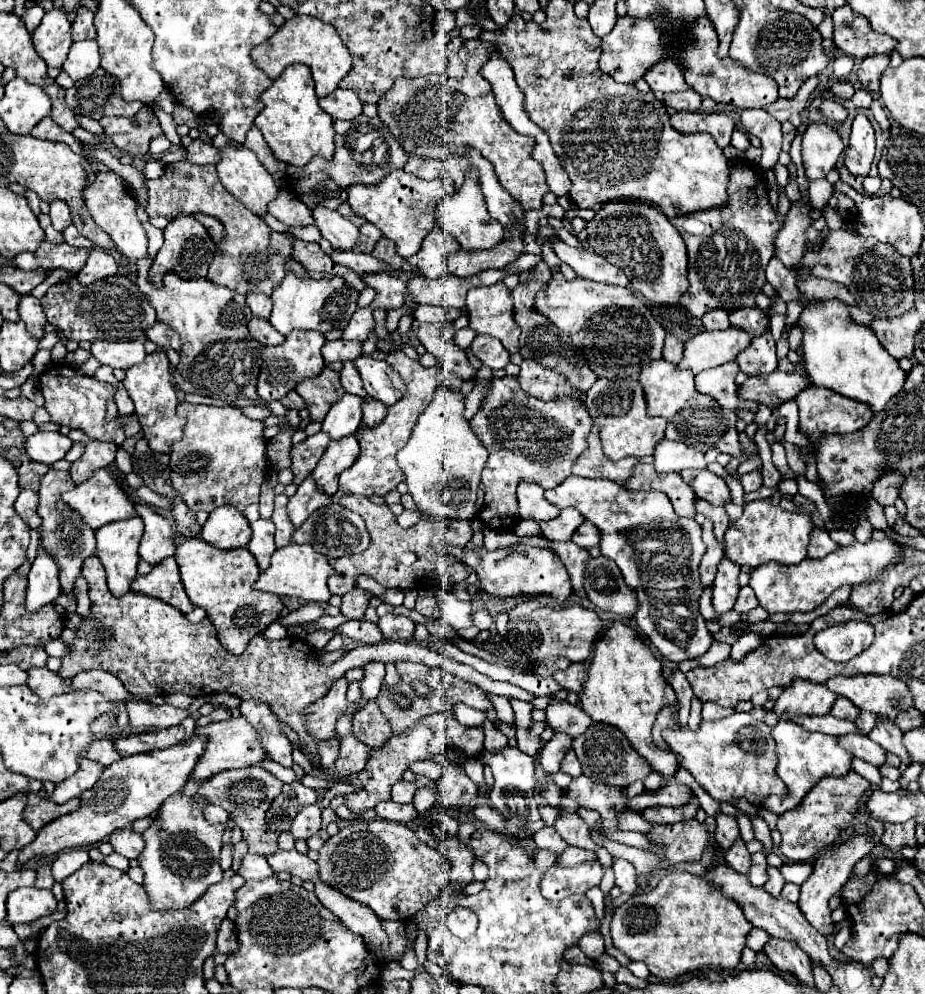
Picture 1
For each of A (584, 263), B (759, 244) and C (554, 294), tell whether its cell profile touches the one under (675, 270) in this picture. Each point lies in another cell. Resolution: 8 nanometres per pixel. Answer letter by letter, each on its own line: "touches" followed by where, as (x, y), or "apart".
A: touches (612, 263)
B: touches (686, 255)
C: touches (635, 291)

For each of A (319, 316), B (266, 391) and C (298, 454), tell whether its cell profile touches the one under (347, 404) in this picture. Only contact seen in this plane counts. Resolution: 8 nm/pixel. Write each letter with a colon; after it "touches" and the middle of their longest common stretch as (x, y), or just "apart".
A: apart
B: apart
C: touches (327, 434)

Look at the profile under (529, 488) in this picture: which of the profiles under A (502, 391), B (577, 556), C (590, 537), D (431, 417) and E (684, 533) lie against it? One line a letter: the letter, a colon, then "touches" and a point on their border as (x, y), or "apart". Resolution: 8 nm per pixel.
A: touches (516, 494)
B: apart
C: apart
D: apart
E: touches (549, 501)

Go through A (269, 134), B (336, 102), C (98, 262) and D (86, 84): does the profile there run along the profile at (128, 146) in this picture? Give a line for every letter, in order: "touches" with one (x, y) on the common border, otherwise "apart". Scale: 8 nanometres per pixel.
A: apart
B: apart
C: apart
D: touches (122, 116)

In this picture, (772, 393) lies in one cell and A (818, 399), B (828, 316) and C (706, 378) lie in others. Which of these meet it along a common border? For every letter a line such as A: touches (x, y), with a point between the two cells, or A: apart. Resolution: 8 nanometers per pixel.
A: touches (803, 389)
B: touches (809, 375)
C: touches (744, 398)

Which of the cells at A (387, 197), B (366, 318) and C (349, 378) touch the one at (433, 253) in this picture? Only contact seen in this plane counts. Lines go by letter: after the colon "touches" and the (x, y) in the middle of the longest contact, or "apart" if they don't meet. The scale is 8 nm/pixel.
A: touches (421, 243)
B: apart
C: apart

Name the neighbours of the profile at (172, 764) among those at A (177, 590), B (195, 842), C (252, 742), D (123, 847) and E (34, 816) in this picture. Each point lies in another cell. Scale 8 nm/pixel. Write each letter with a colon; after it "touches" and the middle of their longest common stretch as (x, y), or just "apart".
A: apart
B: touches (166, 798)
C: touches (202, 754)
D: touches (118, 829)
E: touches (61, 815)

